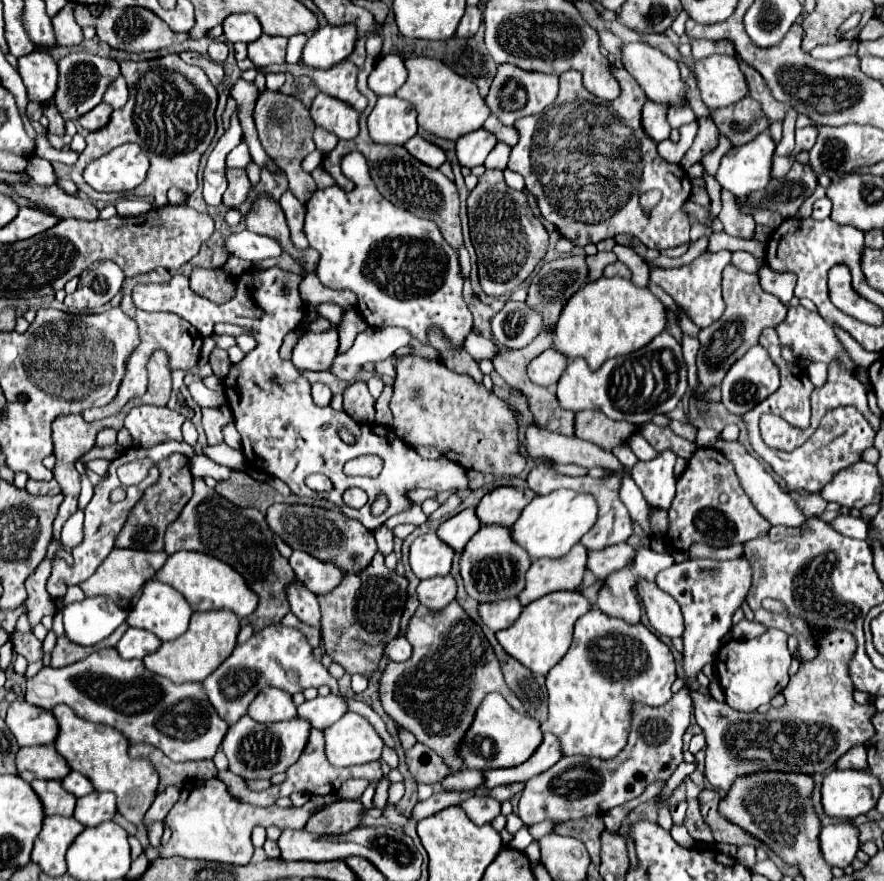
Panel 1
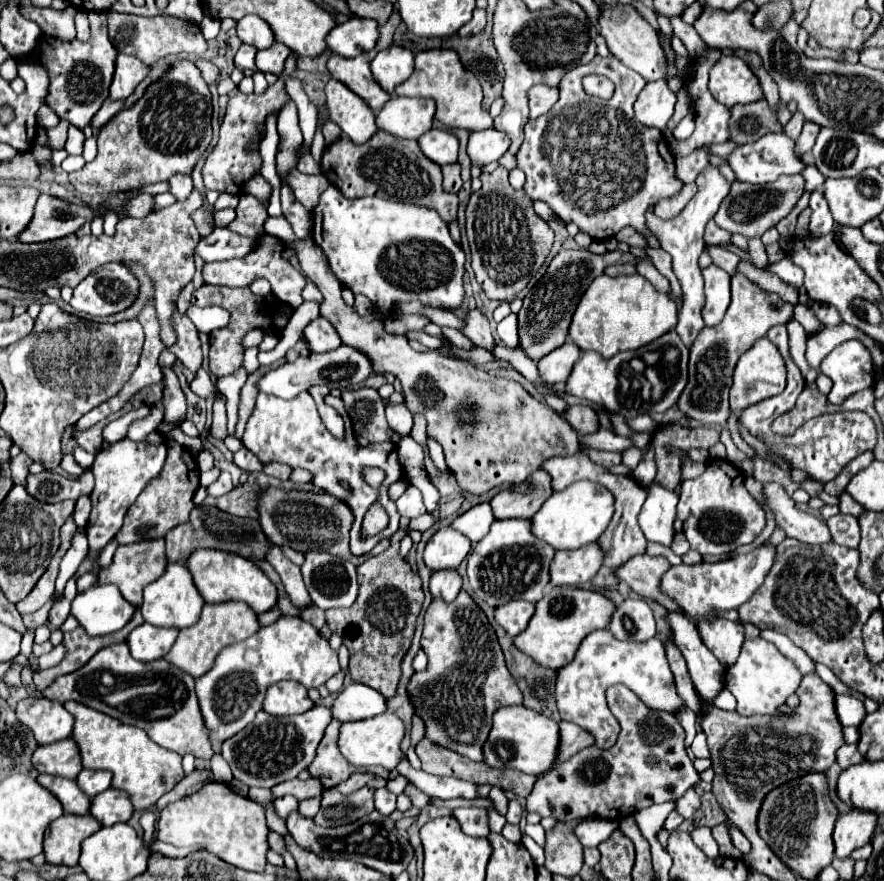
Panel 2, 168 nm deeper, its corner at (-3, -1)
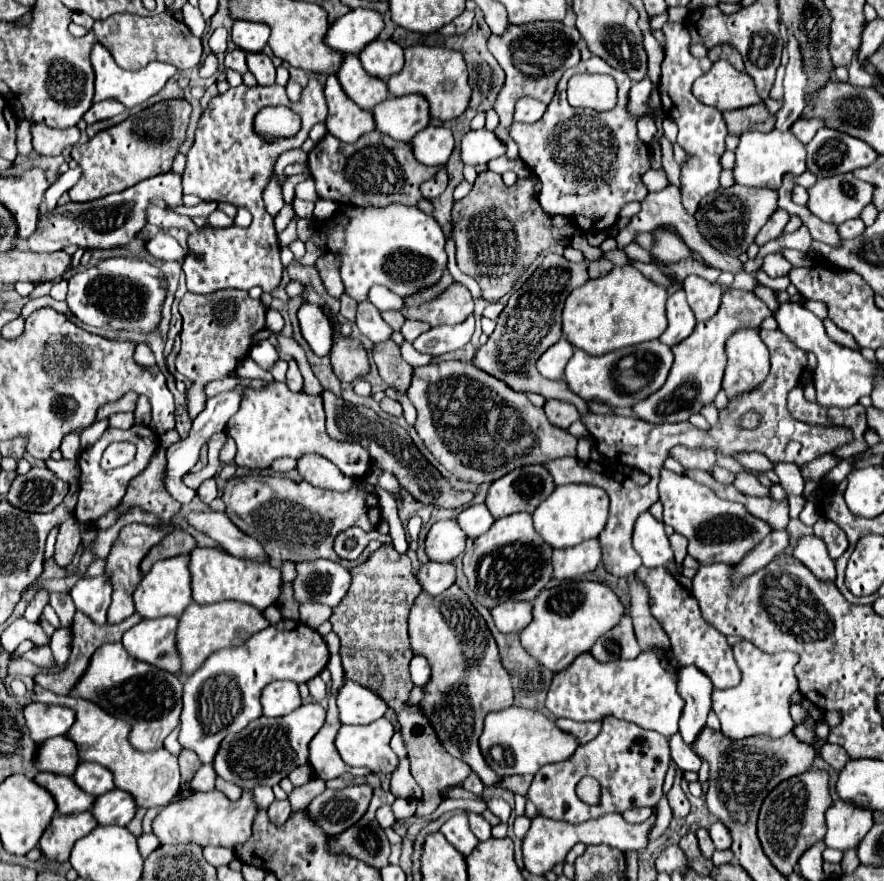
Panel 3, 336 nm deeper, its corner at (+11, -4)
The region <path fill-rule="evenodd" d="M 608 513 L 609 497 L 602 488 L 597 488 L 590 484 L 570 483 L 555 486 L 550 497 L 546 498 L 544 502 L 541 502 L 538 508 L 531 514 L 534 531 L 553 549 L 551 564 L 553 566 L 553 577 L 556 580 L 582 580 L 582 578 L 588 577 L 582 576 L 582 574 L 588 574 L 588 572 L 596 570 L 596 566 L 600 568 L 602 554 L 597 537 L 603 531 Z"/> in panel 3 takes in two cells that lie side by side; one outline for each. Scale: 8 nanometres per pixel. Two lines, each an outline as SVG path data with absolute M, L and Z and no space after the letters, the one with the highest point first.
M583 483L555 486L550 497L531 514L534 531L552 549L570 548L597 538L603 531L609 513L609 497L602 488Z
M597 538L585 540L570 548L553 549L553 577L559 581L582 580L588 577L582 574L596 570L596 566L600 568L601 560L602 554Z

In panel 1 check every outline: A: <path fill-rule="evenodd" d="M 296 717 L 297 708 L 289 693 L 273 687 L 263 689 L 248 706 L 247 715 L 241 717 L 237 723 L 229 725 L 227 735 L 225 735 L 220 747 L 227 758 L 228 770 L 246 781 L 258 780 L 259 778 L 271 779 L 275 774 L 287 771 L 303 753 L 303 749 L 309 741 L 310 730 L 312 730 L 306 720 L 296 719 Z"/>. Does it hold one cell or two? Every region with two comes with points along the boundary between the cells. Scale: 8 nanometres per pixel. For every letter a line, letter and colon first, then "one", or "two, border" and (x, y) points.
A: two, border (247, 715), (262, 723), (295, 718)

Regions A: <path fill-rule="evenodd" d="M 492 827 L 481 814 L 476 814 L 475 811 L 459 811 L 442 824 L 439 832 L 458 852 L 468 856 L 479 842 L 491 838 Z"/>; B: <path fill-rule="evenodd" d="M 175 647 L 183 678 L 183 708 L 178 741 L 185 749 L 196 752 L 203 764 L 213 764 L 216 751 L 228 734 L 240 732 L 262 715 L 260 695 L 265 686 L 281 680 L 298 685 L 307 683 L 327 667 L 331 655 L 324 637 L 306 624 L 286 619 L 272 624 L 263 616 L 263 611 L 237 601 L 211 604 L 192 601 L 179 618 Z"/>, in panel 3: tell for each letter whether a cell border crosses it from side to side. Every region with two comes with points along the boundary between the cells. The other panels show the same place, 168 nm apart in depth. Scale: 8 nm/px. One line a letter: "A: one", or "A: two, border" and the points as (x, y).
A: two, border (465, 812), (468, 827), (479, 841)
B: two, border (270, 624), (256, 631), (244, 643), (218, 648), (183, 679)

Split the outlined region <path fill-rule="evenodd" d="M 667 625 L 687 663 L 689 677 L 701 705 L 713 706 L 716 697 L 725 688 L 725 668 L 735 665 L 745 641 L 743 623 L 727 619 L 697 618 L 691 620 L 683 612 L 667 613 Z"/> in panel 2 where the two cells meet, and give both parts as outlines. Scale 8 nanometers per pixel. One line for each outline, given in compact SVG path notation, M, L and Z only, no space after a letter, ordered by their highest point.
M683 612L667 613L667 625L687 663L689 677L701 705L713 706L725 688L725 668L701 641L691 618Z
M697 618L693 620L698 635L724 668L735 665L745 641L743 623L727 619Z

